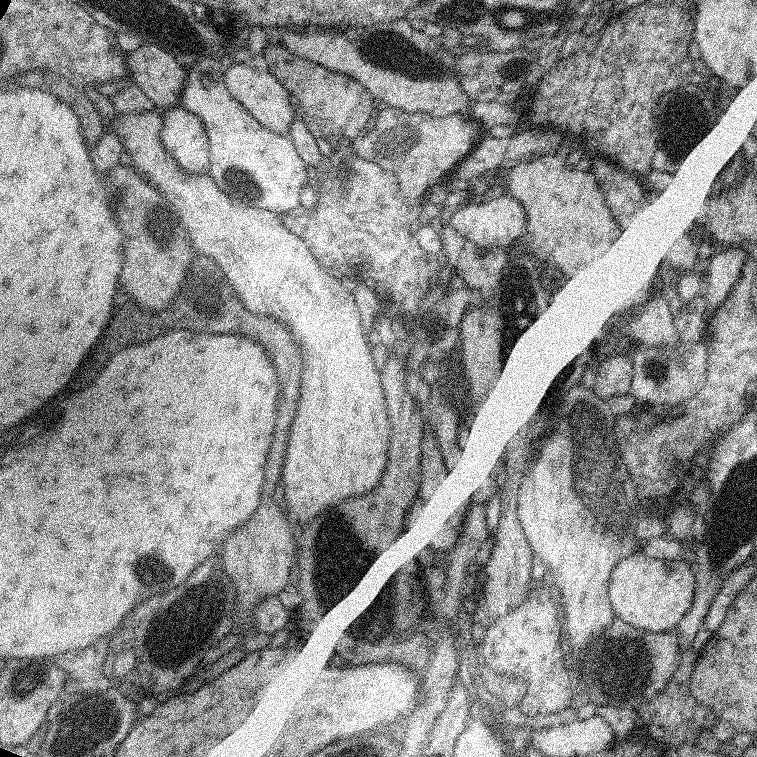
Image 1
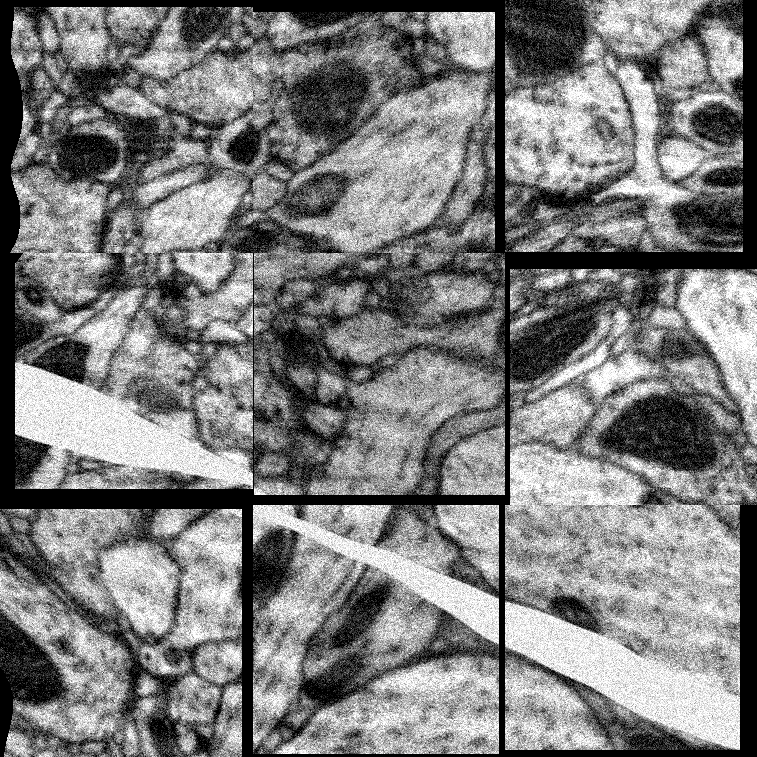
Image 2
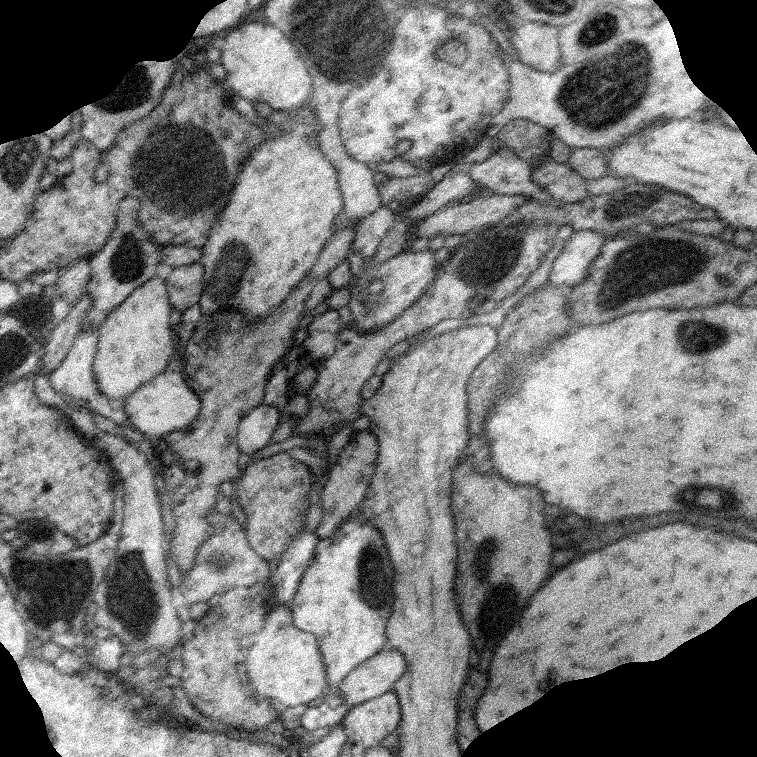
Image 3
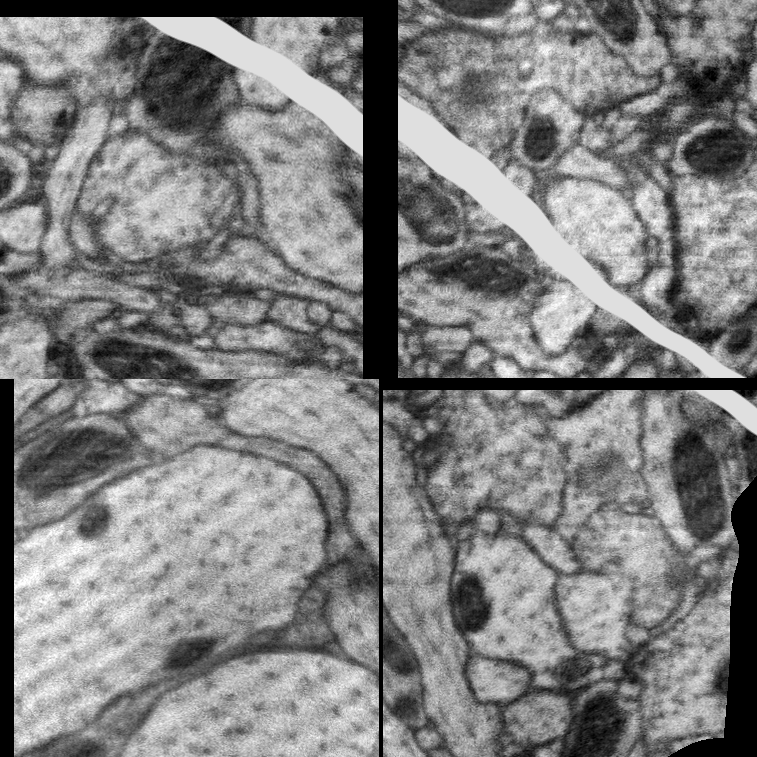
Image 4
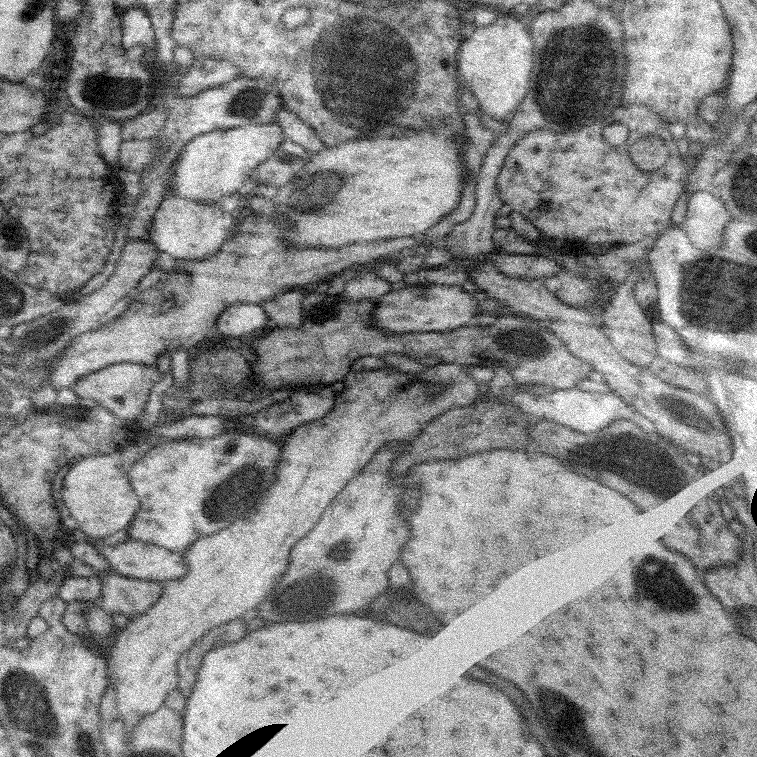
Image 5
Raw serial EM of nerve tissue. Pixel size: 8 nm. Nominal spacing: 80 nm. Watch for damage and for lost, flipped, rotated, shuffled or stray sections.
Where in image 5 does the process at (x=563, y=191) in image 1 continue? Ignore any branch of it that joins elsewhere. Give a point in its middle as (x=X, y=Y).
(x=210, y=167)

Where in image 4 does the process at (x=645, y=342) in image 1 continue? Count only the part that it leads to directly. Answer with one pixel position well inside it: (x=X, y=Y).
(x=574, y=162)

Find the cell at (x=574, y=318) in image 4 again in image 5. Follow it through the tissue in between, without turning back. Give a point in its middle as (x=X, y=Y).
(x=184, y=227)

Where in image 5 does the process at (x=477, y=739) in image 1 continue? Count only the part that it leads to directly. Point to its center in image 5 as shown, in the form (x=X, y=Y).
(x=706, y=218)

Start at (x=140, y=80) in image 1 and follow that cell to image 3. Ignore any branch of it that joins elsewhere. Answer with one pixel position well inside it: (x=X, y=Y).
(x=367, y=724)

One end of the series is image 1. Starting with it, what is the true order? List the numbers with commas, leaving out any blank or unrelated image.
1, 4, 2, 3, 5

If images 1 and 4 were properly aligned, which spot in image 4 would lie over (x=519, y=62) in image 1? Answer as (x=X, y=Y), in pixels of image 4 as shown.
(x=744, y=350)

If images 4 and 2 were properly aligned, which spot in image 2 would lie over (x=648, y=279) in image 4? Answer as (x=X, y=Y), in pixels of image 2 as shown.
(x=137, y=256)

